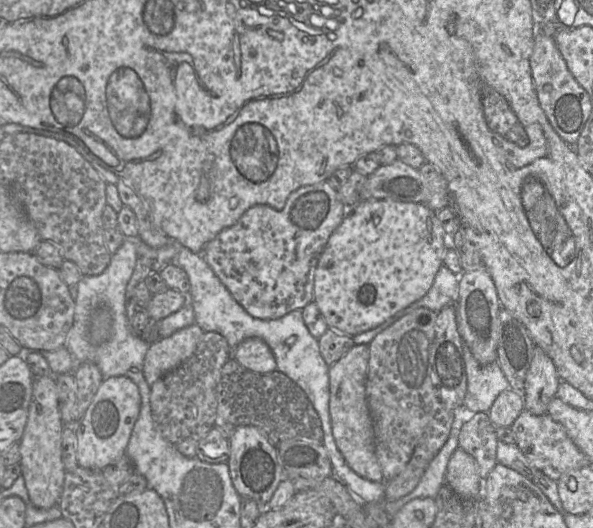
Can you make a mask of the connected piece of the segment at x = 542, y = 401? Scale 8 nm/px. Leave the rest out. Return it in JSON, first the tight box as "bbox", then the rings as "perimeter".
{"bbox":[525,347,560,415],"perimeter":[[[535,347],[525,379],[525,410],[534,415],[547,414],[548,404],[556,396],[560,382],[551,358],[541,348]]]}

